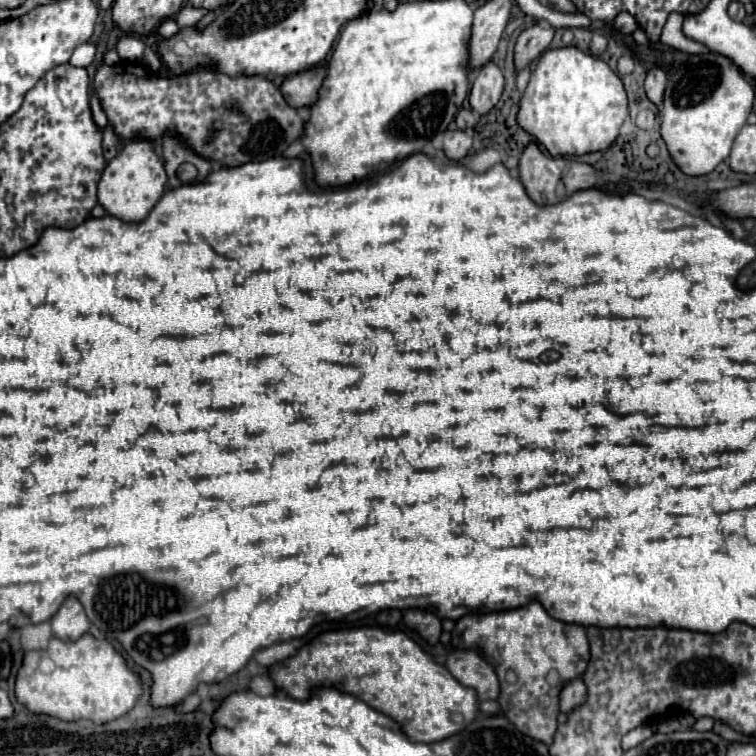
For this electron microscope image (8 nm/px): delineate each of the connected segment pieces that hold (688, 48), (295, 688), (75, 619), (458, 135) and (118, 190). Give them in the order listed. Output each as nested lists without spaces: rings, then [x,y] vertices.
[[[672,13],[662,29],[662,35],[660,35],[660,41],[670,45],[670,47],[676,47],[684,53],[702,53],[702,51],[708,51],[704,45],[696,43],[696,41],[690,41],[684,33],[682,33],[682,27],[678,23],[678,19],[682,19],[680,13]]]
[[[378,627],[340,629],[316,637],[294,657],[270,667],[270,677],[292,699],[306,701],[314,689],[332,687],[354,695],[392,717],[412,741],[436,743],[456,735],[476,717],[476,691],[458,683],[406,633],[386,633]]]
[[[74,595],[66,597],[66,601],[58,609],[58,613],[50,619],[50,623],[52,623],[54,637],[62,641],[74,641],[84,633],[88,633],[90,629],[90,621],[84,613],[84,607]]]
[[[446,131],[444,133],[444,153],[446,157],[460,161],[462,157],[466,157],[468,149],[472,147],[472,137],[466,131]]]
[[[142,139],[128,141],[102,173],[102,179],[98,183],[98,203],[106,209],[108,215],[118,217],[126,223],[138,223],[158,203],[164,193],[164,185],[166,171],[162,167],[162,159],[156,155],[154,145]]]

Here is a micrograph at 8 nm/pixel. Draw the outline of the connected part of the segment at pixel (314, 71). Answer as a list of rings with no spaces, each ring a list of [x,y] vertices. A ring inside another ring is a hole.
[[[312,67],[308,71],[288,77],[282,83],[280,91],[282,91],[286,103],[290,103],[290,107],[310,109],[318,101],[318,91],[320,91],[324,79],[326,79],[326,67]]]

